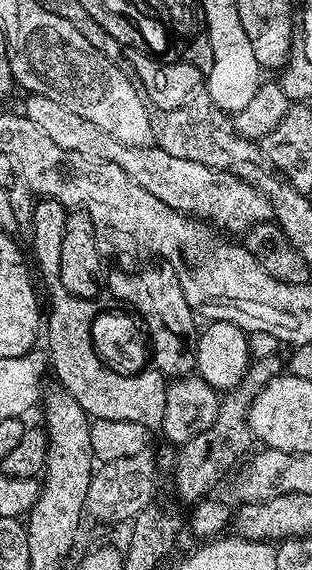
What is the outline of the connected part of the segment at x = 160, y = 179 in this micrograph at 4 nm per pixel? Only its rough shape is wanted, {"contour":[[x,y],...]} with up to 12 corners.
{"contour":[[30,93],[23,116],[59,147],[119,166],[169,209],[244,235],[274,220],[241,177],[131,147]]}

